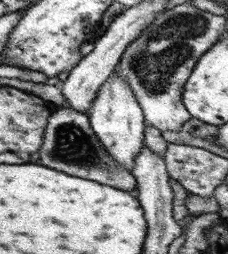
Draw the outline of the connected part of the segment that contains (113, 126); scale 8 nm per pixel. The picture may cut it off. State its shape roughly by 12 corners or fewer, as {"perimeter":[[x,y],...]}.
{"perimeter":[[115,70],[87,117],[104,151],[130,173],[144,117]]}

